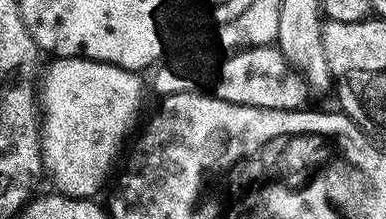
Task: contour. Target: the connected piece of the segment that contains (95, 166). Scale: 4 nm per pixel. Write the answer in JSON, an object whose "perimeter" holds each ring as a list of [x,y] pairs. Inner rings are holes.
{"perimeter":[[[62,57],[51,63],[41,91],[39,87],[44,170],[62,194],[75,199],[94,198],[139,117],[145,85],[140,74],[111,63]]]}

